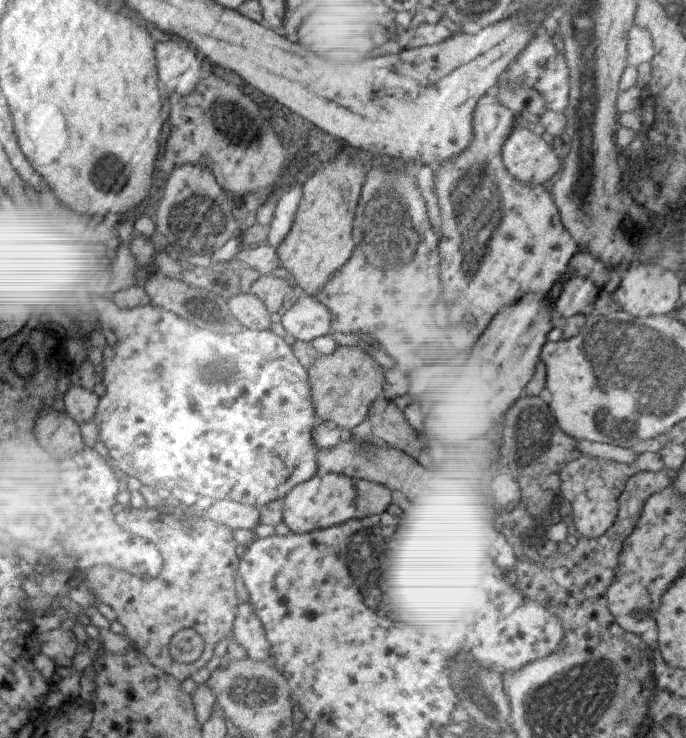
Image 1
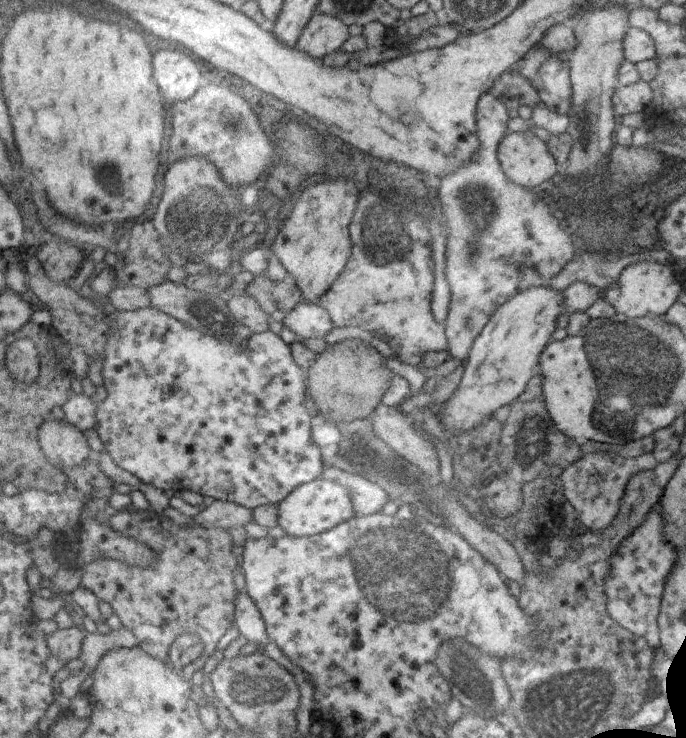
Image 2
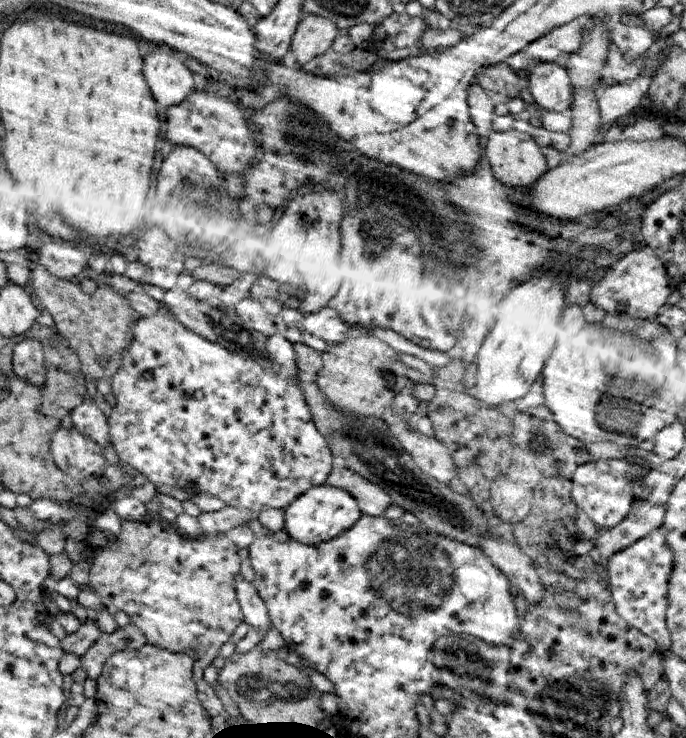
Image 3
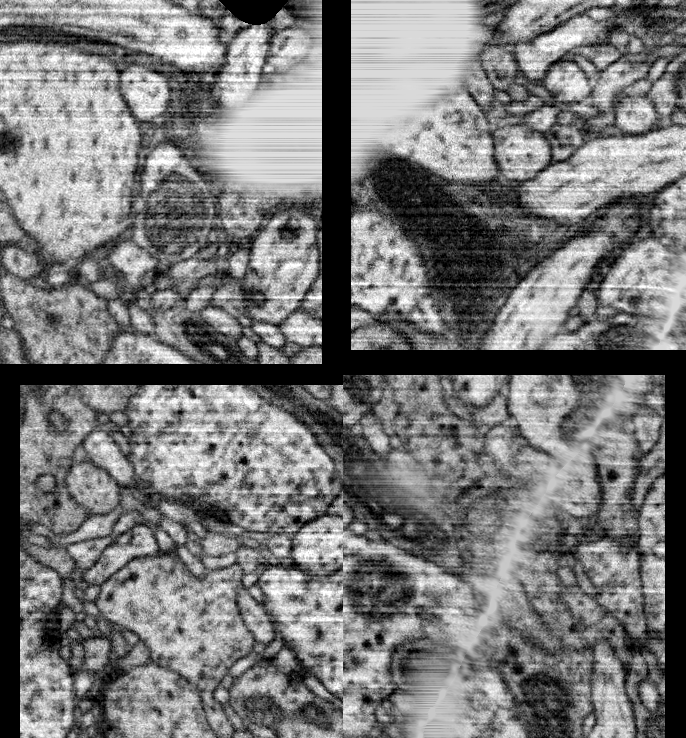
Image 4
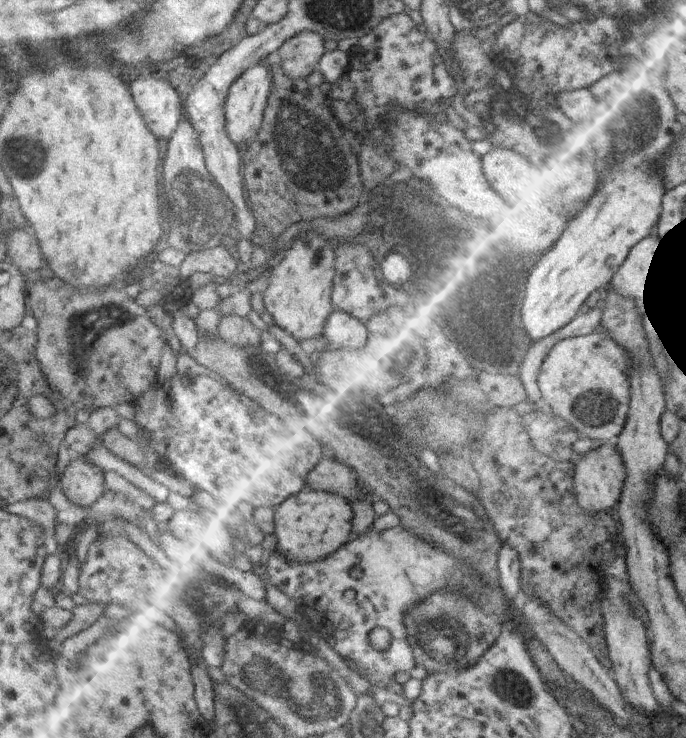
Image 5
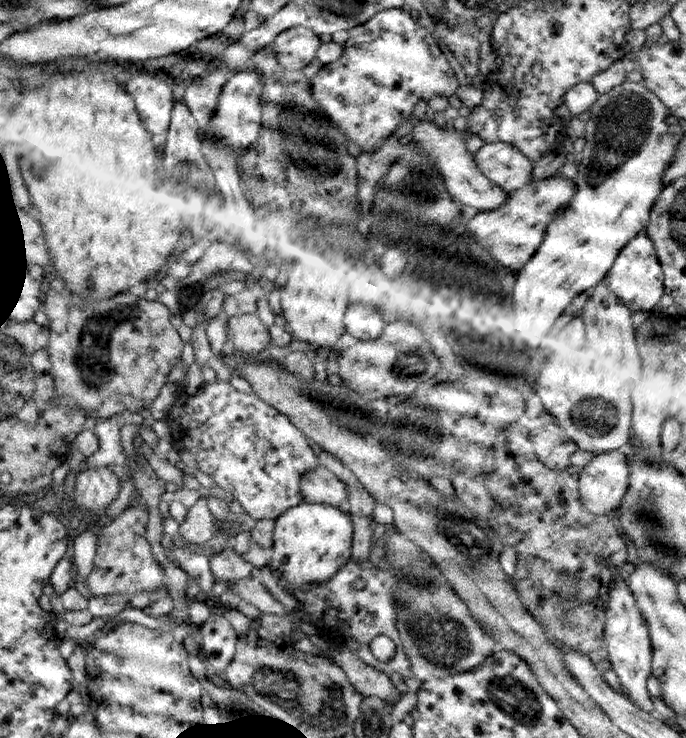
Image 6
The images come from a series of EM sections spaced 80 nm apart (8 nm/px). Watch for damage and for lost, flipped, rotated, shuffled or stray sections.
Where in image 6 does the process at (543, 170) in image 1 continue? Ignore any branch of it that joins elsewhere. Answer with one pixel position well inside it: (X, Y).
(505, 165)

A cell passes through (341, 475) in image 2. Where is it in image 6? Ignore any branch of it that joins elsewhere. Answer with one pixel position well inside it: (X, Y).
(320, 487)

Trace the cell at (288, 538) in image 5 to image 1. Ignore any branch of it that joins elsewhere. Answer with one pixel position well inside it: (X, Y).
(327, 500)

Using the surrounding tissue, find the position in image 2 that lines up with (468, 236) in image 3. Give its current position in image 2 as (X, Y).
(475, 238)

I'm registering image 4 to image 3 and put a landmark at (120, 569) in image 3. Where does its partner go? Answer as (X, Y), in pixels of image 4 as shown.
(128, 593)

